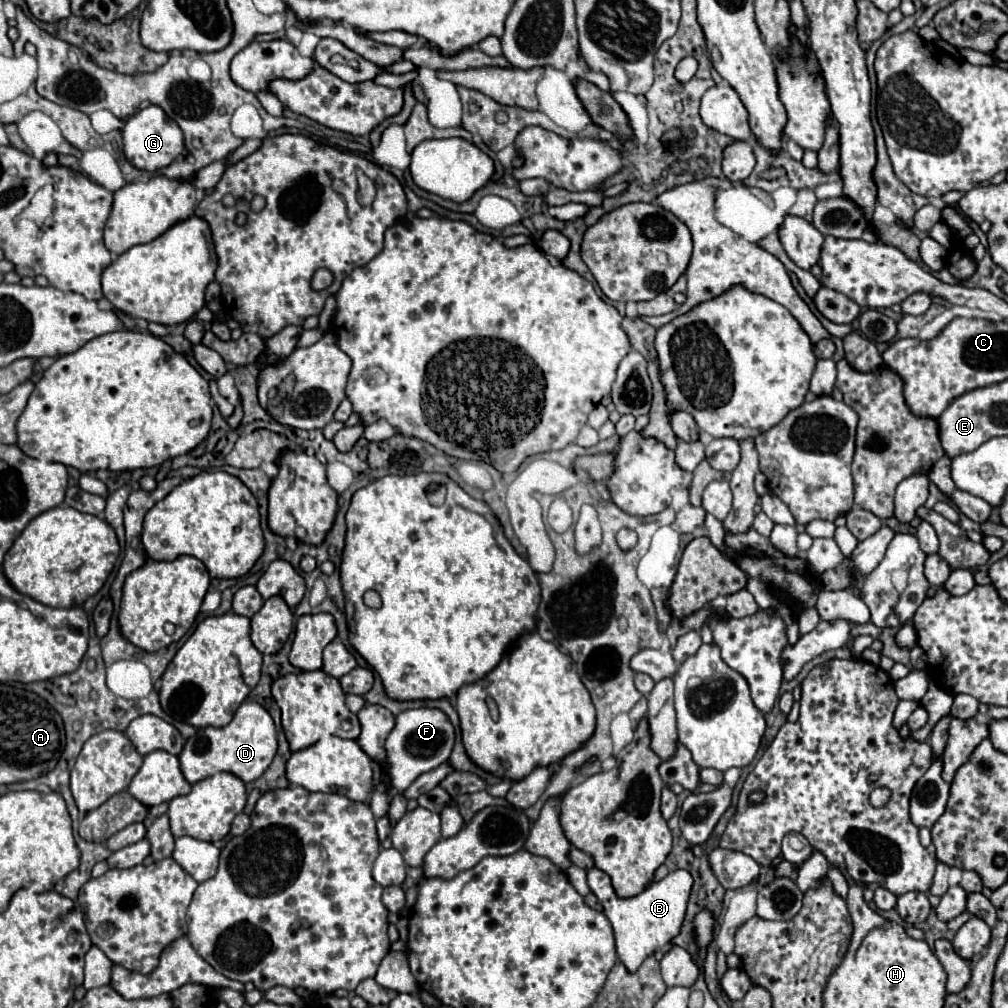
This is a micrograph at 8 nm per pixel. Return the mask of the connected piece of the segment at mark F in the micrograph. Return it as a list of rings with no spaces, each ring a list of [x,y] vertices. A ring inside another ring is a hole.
[[[439,708],[403,710],[397,716],[395,728],[391,730],[391,734],[385,742],[387,762],[389,762],[389,776],[391,776],[391,790],[375,788],[375,792],[371,796],[371,802],[369,802],[375,818],[385,816],[387,810],[389,810],[391,798],[397,792],[405,792],[417,776],[437,768],[443,762],[447,762],[449,756],[451,756],[451,750],[453,750],[453,742],[455,742],[455,730],[453,730],[453,724],[449,722],[449,718],[443,710],[439,710]]]

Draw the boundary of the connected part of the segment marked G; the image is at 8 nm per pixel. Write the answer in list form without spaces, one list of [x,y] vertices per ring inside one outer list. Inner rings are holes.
[[[147,106],[141,108],[137,114],[133,114],[125,128],[123,128],[123,154],[127,158],[129,164],[133,164],[139,170],[159,170],[169,166],[179,154],[183,152],[183,132],[177,126],[177,122],[173,122],[163,108],[159,106]]]

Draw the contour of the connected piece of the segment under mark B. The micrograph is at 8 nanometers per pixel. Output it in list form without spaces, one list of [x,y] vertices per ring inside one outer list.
[[[599,868],[587,870],[587,880],[589,880],[591,892],[603,904],[605,916],[613,924],[617,954],[619,954],[619,960],[629,968],[629,972],[635,972],[647,956],[651,956],[657,948],[669,944],[679,934],[685,918],[685,910],[687,910],[689,890],[693,884],[693,878],[687,870],[669,872],[663,880],[655,882],[647,890],[631,898],[619,898],[611,886],[611,878]]]

